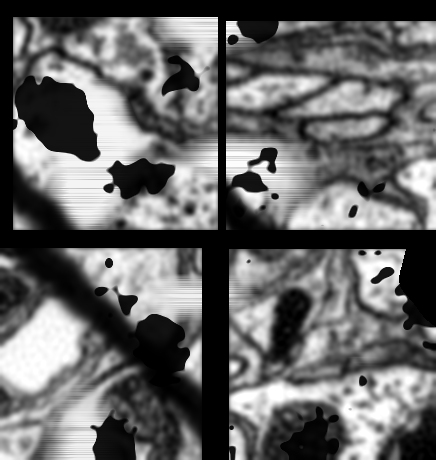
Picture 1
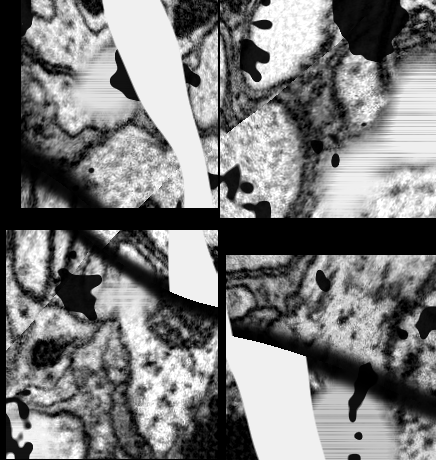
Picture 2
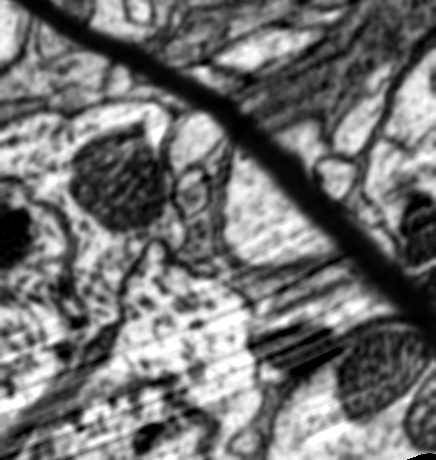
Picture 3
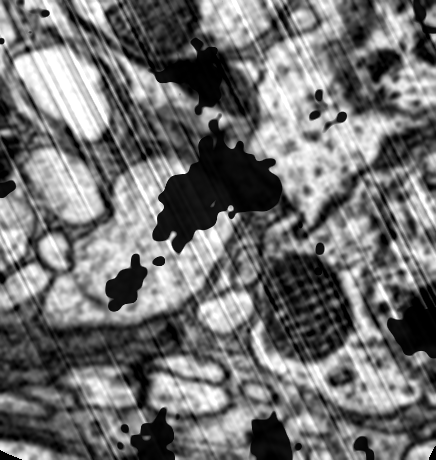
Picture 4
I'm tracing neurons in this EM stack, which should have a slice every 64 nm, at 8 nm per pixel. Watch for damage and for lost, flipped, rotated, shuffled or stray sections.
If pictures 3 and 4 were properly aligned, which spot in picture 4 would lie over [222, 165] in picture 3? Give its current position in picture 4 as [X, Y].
[218, 273]

